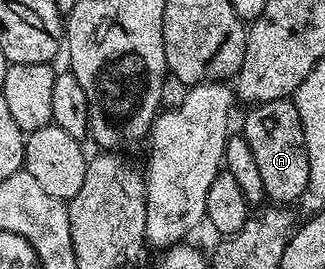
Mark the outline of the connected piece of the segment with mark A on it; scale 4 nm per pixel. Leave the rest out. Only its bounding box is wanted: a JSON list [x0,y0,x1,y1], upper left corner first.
[243,100,309,203]

